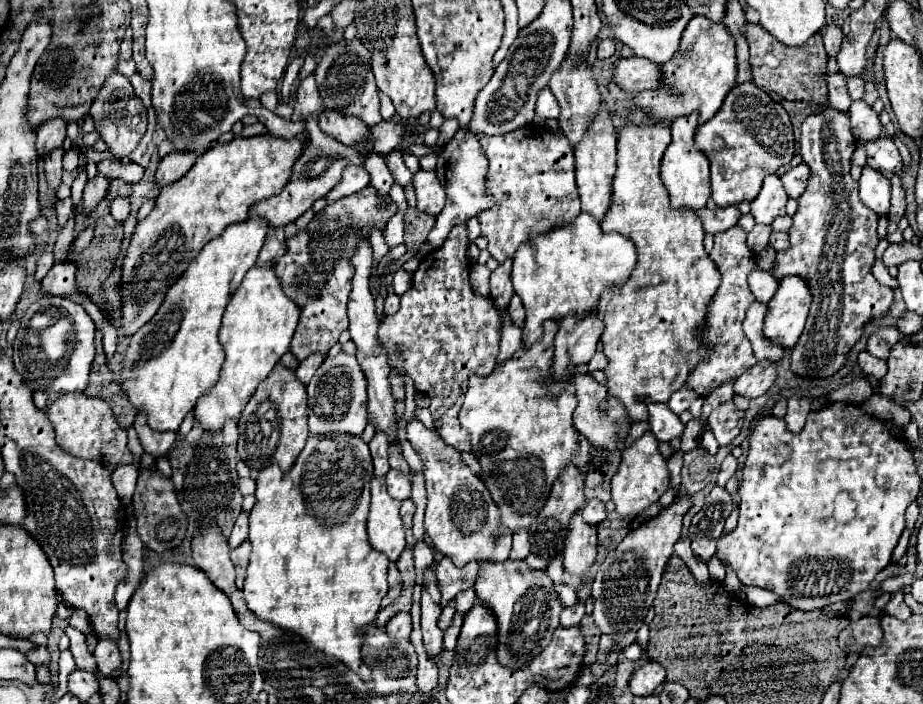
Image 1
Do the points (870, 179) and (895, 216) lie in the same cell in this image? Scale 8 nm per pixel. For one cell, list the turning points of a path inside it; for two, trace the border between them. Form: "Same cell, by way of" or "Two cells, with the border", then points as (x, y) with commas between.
Two cells, with the border (888, 217), (890, 212), (890, 199), (892, 190), (890, 177)

